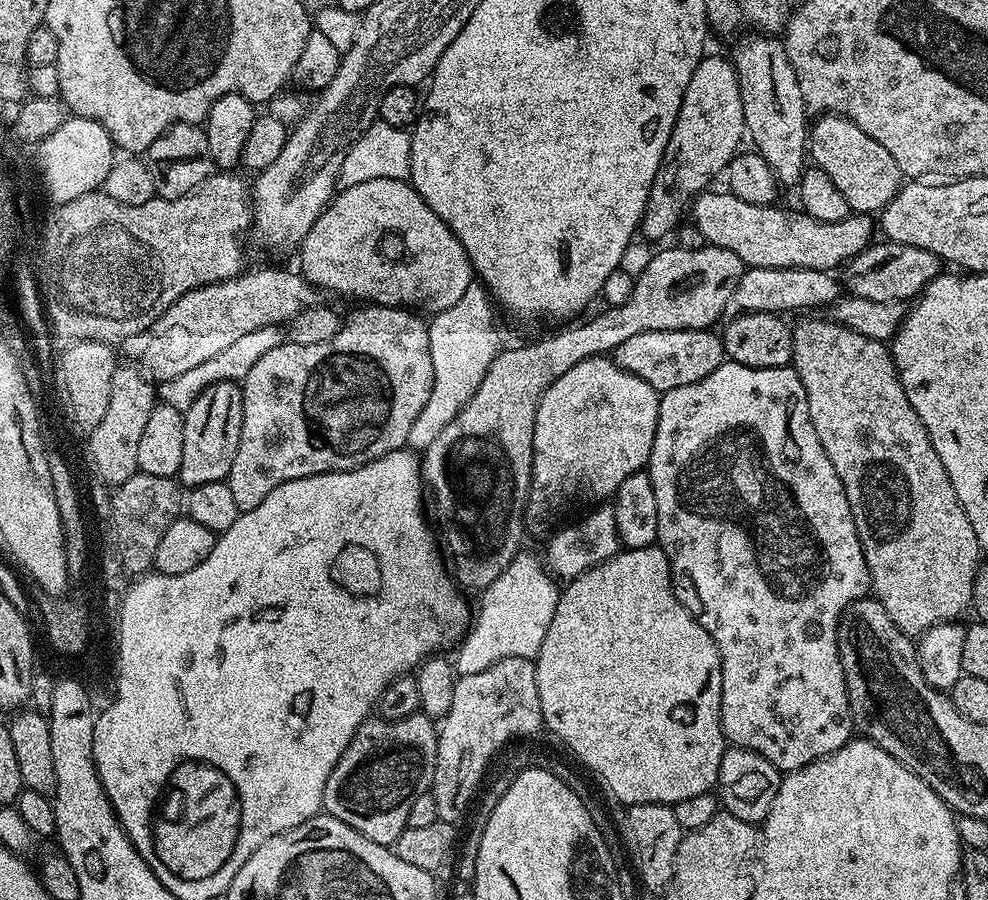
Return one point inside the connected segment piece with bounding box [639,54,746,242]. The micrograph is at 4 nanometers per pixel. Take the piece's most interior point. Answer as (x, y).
(710, 124)

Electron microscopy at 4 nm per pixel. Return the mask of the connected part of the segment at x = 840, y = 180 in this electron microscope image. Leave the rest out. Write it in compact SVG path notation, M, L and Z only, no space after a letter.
M824 114L820 120L811 125L810 128L810 160L815 167L820 168L838 186L842 198L846 198L849 209L856 214L879 214L884 207L900 193L902 187L902 173L898 170L898 162L894 162L893 156L887 152L882 142L874 142L866 130L862 130L852 120L845 116L835 114Z

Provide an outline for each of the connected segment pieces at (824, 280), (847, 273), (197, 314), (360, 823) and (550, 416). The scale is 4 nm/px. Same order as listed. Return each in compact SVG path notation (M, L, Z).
M745 267L742 278L732 295L732 304L740 312L775 312L789 314L803 308L824 308L836 303L842 296L842 284L831 271L813 268L749 268Z
M883 243L869 244L866 250L862 250L853 260L843 265L842 284L851 295L868 298L870 302L908 302L919 297L927 284L941 275L942 261L930 250L922 250L918 246Z
M260 268L257 272L246 270L240 275L217 284L207 284L174 302L152 325L122 342L122 349L153 381L173 380L194 366L222 354L234 346L238 338L262 326L284 326L299 312L317 307L321 293L300 275L284 268Z
M415 712L406 718L397 720L382 720L369 718L363 720L350 738L350 746L338 758L334 770L324 787L323 811L327 815L346 822L358 834L370 838L379 844L395 845L398 834L408 827L410 805L420 792L427 792L432 787L434 766L436 765L436 733L437 725L433 717L425 716L423 712Z
M607 355L591 356L578 362L578 366L570 366L566 374L559 376L544 391L538 402L534 418L534 454L526 509L527 523L546 523L551 516L570 507L572 500L576 504L592 506L615 497L618 486L622 486L630 474L641 471L647 465L654 446L659 409L660 396L656 389L642 382L642 378L619 368L615 359Z

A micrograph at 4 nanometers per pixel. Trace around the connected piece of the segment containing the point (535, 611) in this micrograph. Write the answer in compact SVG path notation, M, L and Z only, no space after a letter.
M521 550L490 582L488 588L483 589L480 600L480 609L477 607L474 612L474 619L464 634L464 639L459 641L460 648L454 655L454 668L460 676L466 674L478 674L478 670L486 670L486 666L494 666L494 662L502 662L502 658L526 658L532 660L540 652L542 638L546 638L546 630L550 630L550 622L554 619L554 610L558 610L558 598L562 588L554 579L551 572L548 571L545 561L540 560L532 552Z

